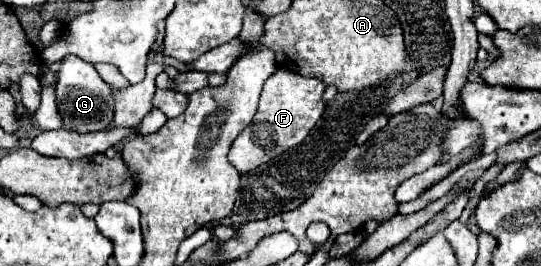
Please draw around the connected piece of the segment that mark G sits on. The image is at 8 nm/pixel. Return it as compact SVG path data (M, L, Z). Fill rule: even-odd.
M64 55L64 59L60 61L60 71L56 81L56 103L64 119L62 127L78 133L108 129L114 113L110 87L100 79L92 63L80 61L80 57L72 57L72 55Z

